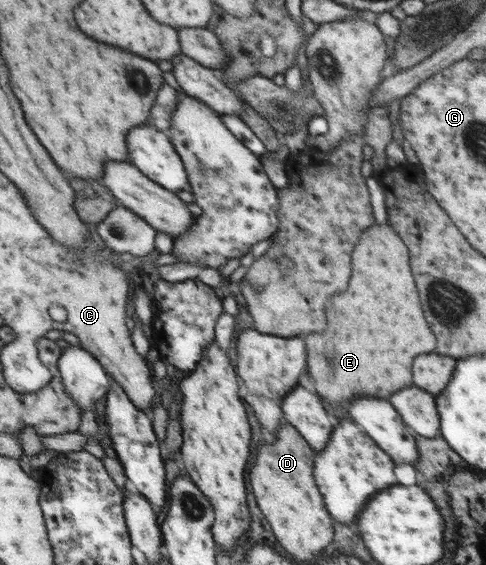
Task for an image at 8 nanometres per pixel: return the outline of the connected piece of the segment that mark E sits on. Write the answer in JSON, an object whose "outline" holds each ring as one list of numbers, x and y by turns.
{"outline":[[387,223,373,224,364,230,352,262,352,286,326,304,328,342,316,342,310,333,304,335,308,383,316,394,334,404,360,394,388,398,390,390,410,386,412,358,432,352,436,346,424,322,418,292,412,282,407,247,395,230]]}

